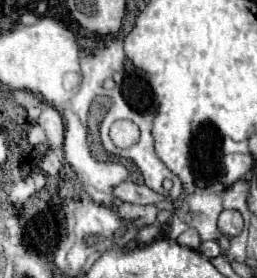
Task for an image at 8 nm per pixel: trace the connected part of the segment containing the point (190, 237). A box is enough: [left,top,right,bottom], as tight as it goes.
[177,229,201,250]

